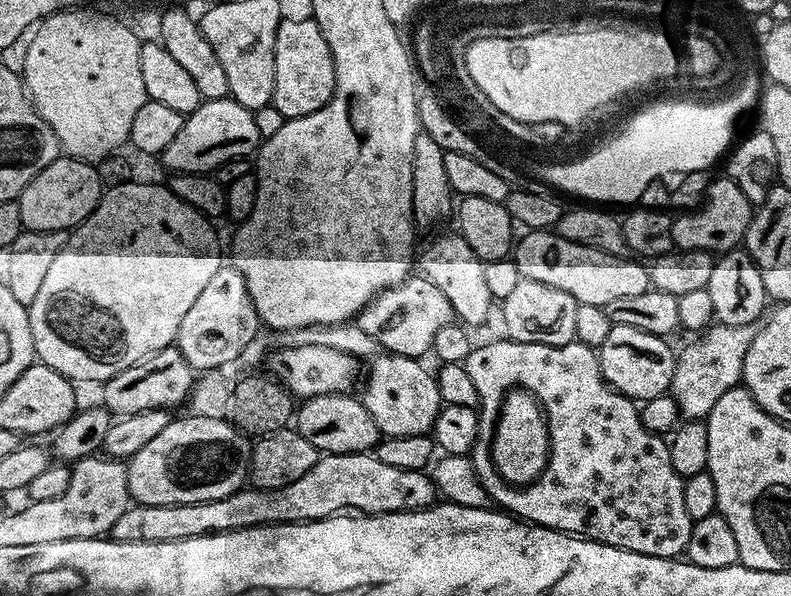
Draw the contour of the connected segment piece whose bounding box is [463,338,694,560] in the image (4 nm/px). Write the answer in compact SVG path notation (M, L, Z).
M499 339L489 344L477 343L463 363L466 374L470 374L474 381L474 390L478 390L480 431L491 433L508 392L524 389L535 396L543 408L548 421L551 448L544 472L523 490L505 483L495 466L486 462L485 457L483 460L473 455L473 470L491 501L503 511L529 524L541 524L544 528L570 532L586 540L597 540L606 546L618 546L622 550L654 558L670 560L683 557L688 550L694 522L690 514L686 514L686 505L682 499L684 482L670 462L668 440L663 435L648 432L646 426L642 426L637 401L623 396L606 383L597 349L579 342L566 346L542 346L538 342Z

